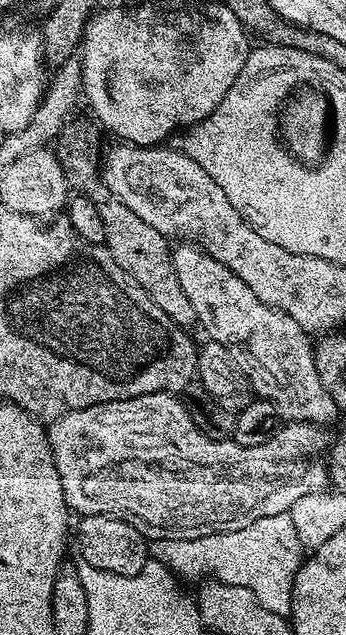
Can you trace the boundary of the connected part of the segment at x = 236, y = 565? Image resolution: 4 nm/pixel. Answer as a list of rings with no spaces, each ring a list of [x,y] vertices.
[[[287,512],[278,515],[266,515],[262,519],[254,519],[254,523],[250,523],[238,531],[215,533],[193,541],[190,539],[153,541],[150,545],[150,557],[151,560],[162,562],[170,572],[175,573],[181,579],[204,576],[204,579],[215,579],[227,585],[246,587],[250,591],[254,591],[258,603],[262,603],[262,607],[266,607],[266,611],[274,611],[274,615],[288,617],[292,611],[294,579],[305,560],[306,550],[300,544],[298,531],[294,531],[294,519],[290,519]]]

